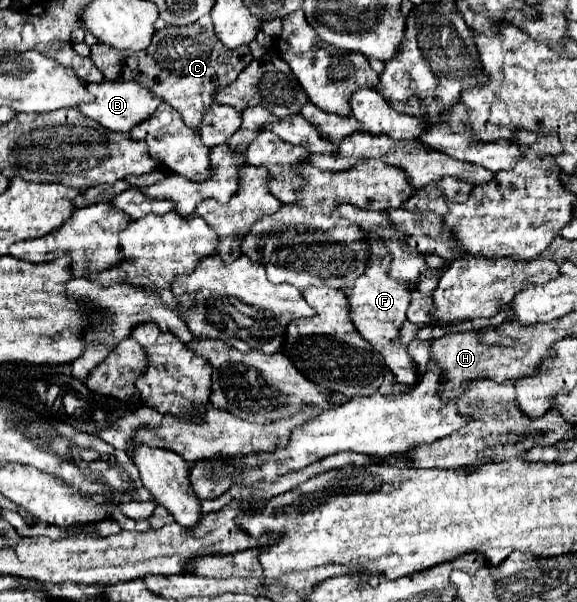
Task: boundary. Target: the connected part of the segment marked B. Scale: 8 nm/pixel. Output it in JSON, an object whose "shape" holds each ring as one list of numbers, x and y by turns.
{"shape":[[104,81,104,83,88,83,88,91,96,95,96,101,82,103,78,109,86,113,86,117,102,123,110,131,128,133,136,123,142,123,156,111,156,107,162,103,160,97,152,95,146,87,140,87,136,81]]}

